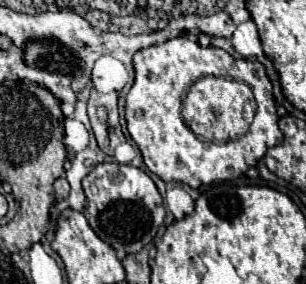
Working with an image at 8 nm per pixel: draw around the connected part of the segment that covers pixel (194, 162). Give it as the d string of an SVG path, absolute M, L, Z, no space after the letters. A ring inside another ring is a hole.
M178 36L160 46L138 50L132 58L132 64L136 70L136 80L126 96L128 132L140 148L148 170L158 174L164 182L182 182L190 188L200 188L202 184L218 180L234 180L250 166L256 166L268 148L278 146L284 140L278 128L272 84L260 62L234 58L226 50L214 46L202 48L198 42ZM200 76L232 78L246 82L252 88L258 110L254 114L254 124L250 124L248 128L250 132L236 140L218 144L210 140L200 140L186 126L186 122L182 120L182 100L190 84Z

